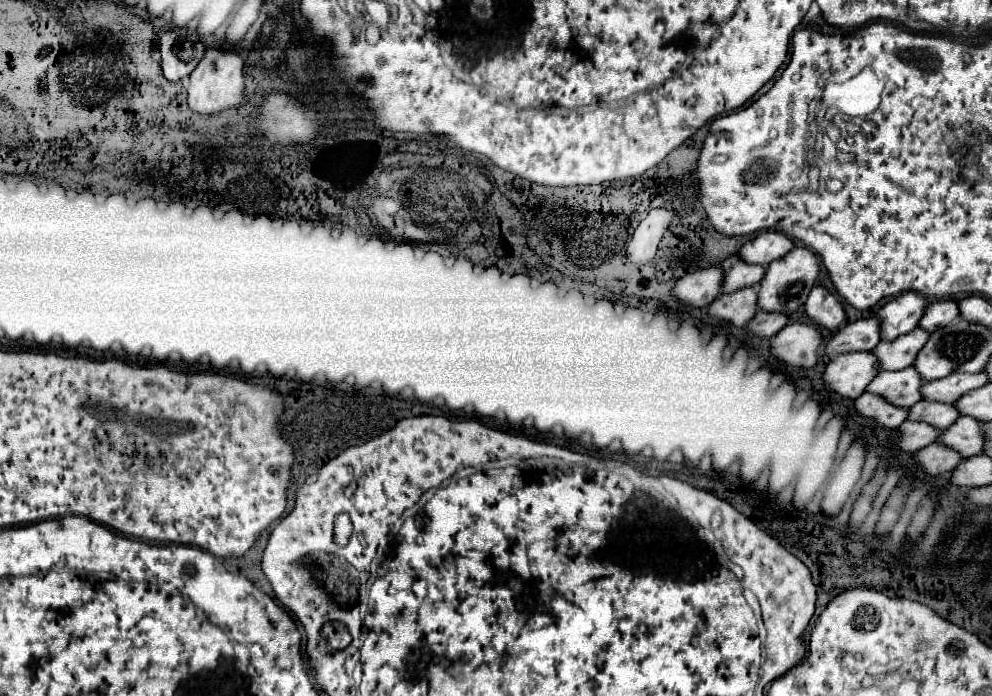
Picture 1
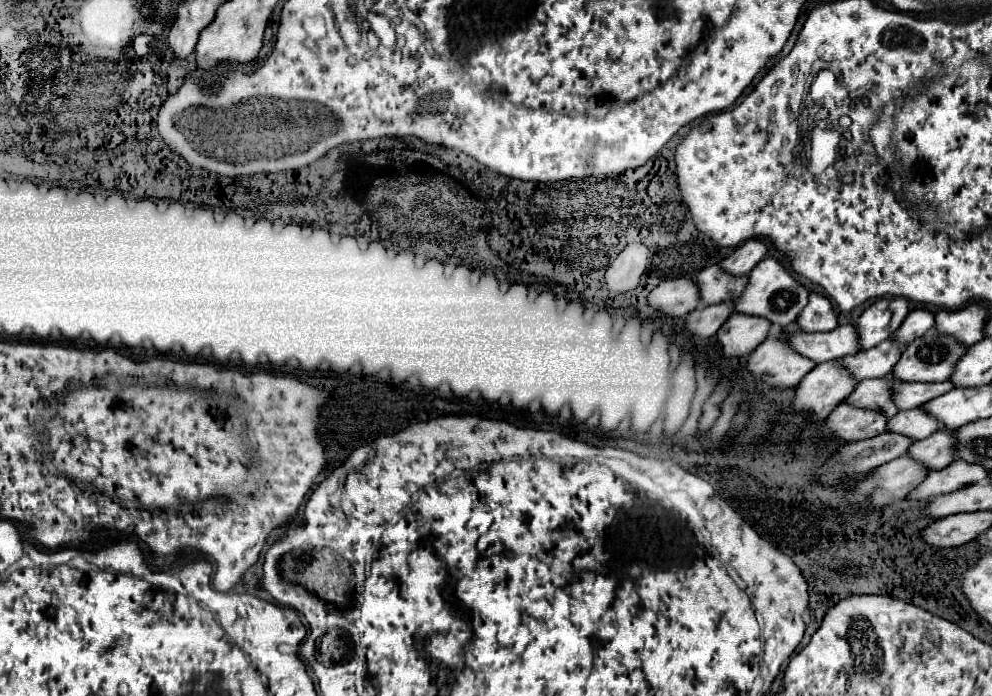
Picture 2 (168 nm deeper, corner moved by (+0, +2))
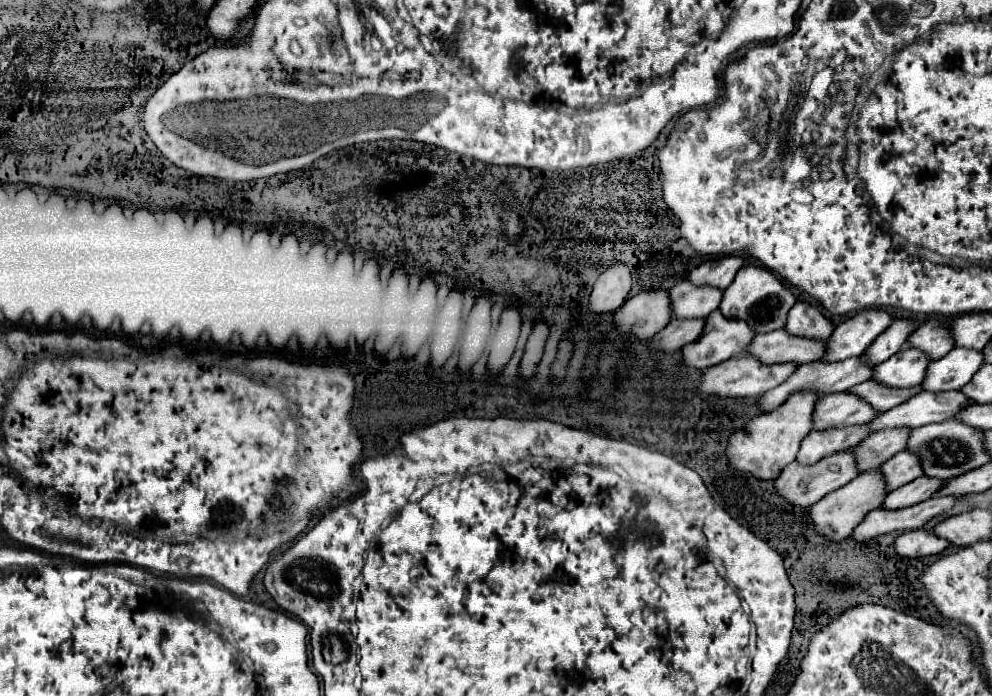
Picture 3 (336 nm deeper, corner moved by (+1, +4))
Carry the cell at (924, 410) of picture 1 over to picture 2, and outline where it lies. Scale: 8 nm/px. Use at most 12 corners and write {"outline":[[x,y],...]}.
{"outline":[[921,409],[899,411],[887,421],[887,431],[913,441],[939,429]]}

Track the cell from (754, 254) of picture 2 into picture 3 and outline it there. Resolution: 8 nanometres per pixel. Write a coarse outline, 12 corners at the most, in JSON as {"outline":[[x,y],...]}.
{"outline":[[744,257],[710,259],[688,279],[696,285],[726,289]]}

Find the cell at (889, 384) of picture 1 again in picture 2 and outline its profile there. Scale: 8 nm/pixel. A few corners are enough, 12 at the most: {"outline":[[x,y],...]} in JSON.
{"outline":[[893,377],[859,381],[845,403],[897,415]]}

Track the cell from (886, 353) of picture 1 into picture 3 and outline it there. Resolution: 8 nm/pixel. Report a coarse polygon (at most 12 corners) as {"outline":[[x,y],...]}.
{"outline":[[866,357],[804,363],[760,397],[772,411],[792,391],[848,391],[872,379]]}

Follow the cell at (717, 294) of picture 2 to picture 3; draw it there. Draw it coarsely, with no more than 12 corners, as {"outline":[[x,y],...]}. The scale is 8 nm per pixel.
{"outline":[[688,279],[670,289],[672,315],[708,317],[724,291]]}

